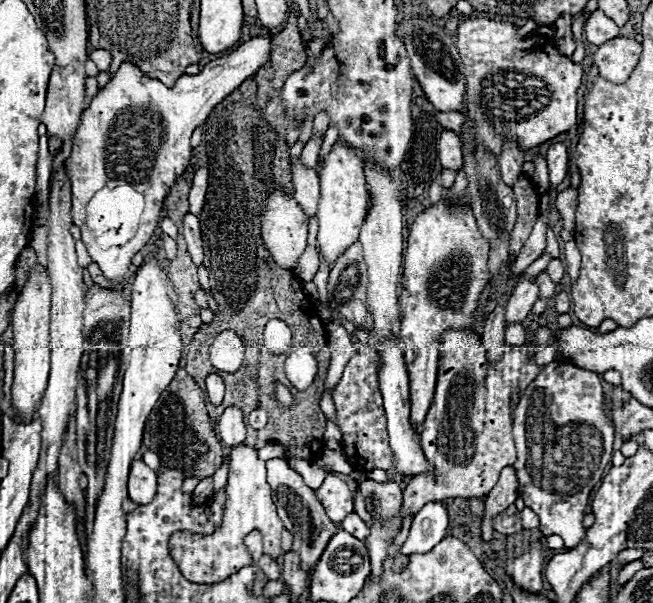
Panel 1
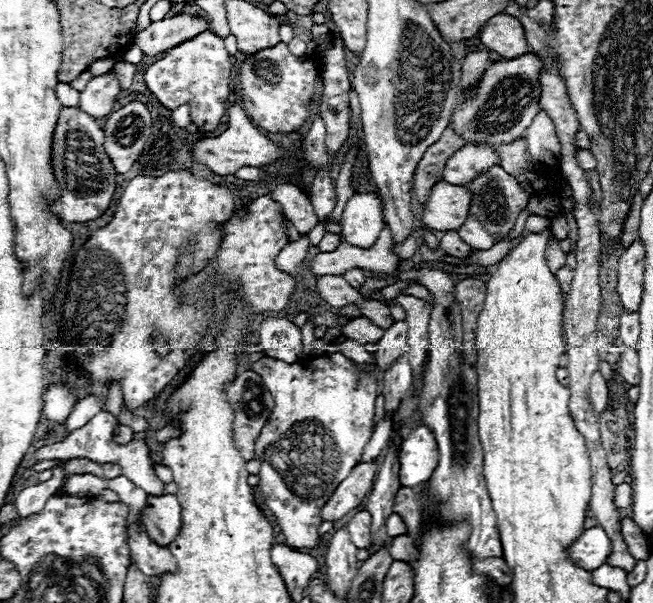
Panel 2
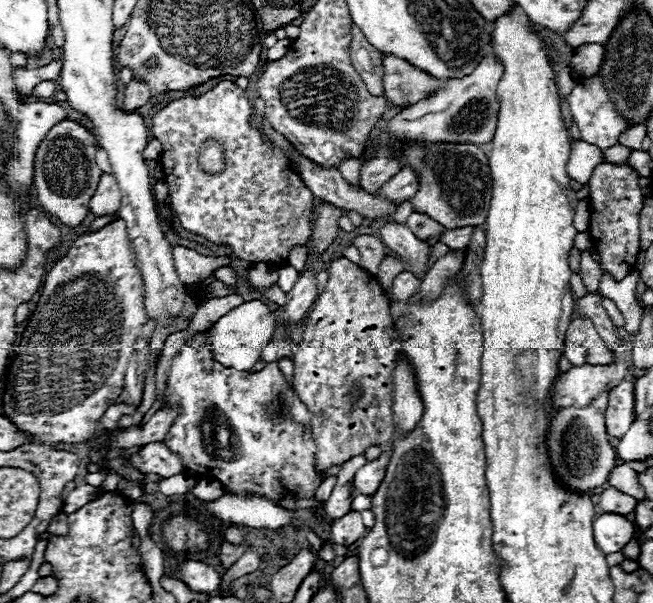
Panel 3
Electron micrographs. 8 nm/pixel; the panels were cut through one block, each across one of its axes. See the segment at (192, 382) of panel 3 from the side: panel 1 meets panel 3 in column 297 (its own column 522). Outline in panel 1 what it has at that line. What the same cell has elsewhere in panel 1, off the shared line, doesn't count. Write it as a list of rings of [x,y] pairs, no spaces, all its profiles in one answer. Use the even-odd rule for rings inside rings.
[[[550,362],[540,366],[538,376],[530,382],[530,386],[520,396],[520,402],[514,410],[512,434],[516,442],[516,462],[514,470],[520,484],[520,498],[528,508],[532,508],[538,518],[538,530],[544,536],[558,534],[564,538],[568,548],[574,548],[584,538],[582,518],[588,506],[588,498],[592,488],[600,482],[606,466],[612,458],[612,444],[614,444],[614,430],[606,420],[604,414],[604,392],[596,372],[582,370],[568,362]]]

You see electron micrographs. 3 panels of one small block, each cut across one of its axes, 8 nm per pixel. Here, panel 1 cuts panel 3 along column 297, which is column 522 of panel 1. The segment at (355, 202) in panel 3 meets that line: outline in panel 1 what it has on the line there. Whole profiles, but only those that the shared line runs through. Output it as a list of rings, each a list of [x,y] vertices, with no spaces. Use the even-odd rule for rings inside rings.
[[[506,140],[502,144],[498,164],[500,164],[502,180],[512,186],[514,180],[522,174],[522,164],[524,164],[524,152],[518,148],[518,144],[514,140]]]

